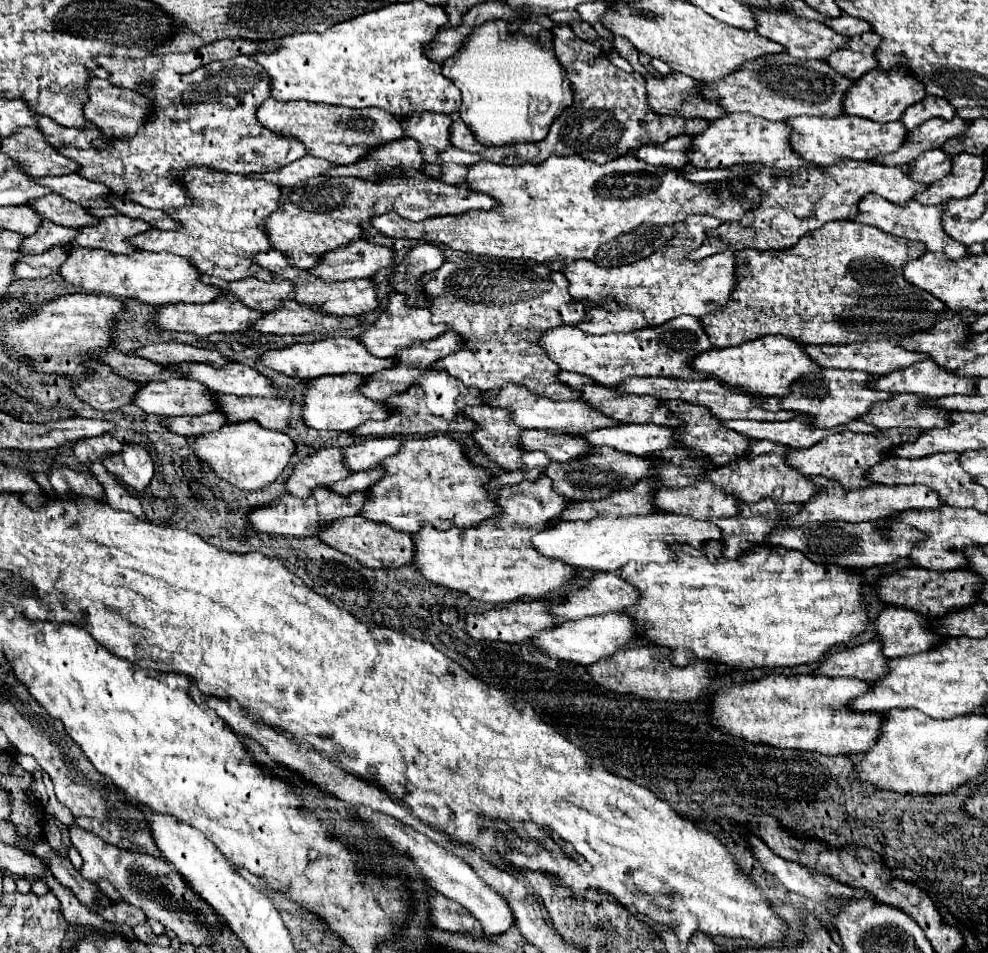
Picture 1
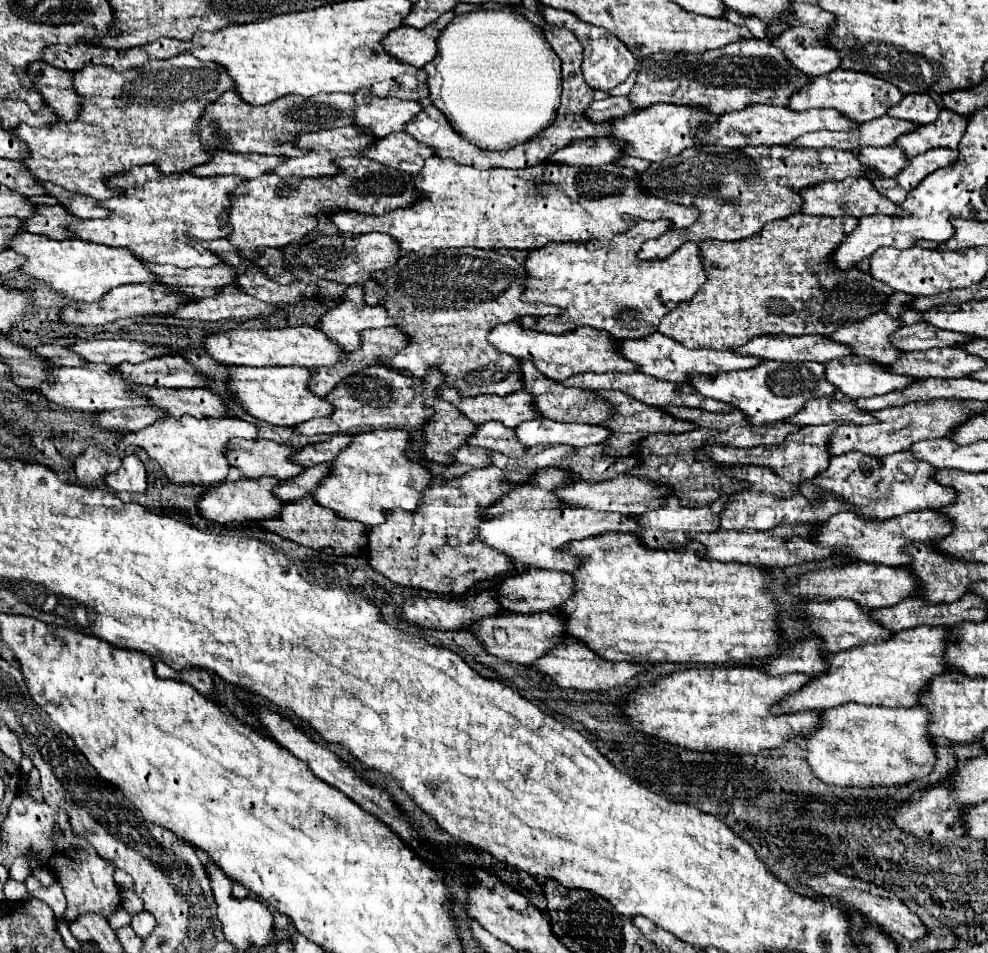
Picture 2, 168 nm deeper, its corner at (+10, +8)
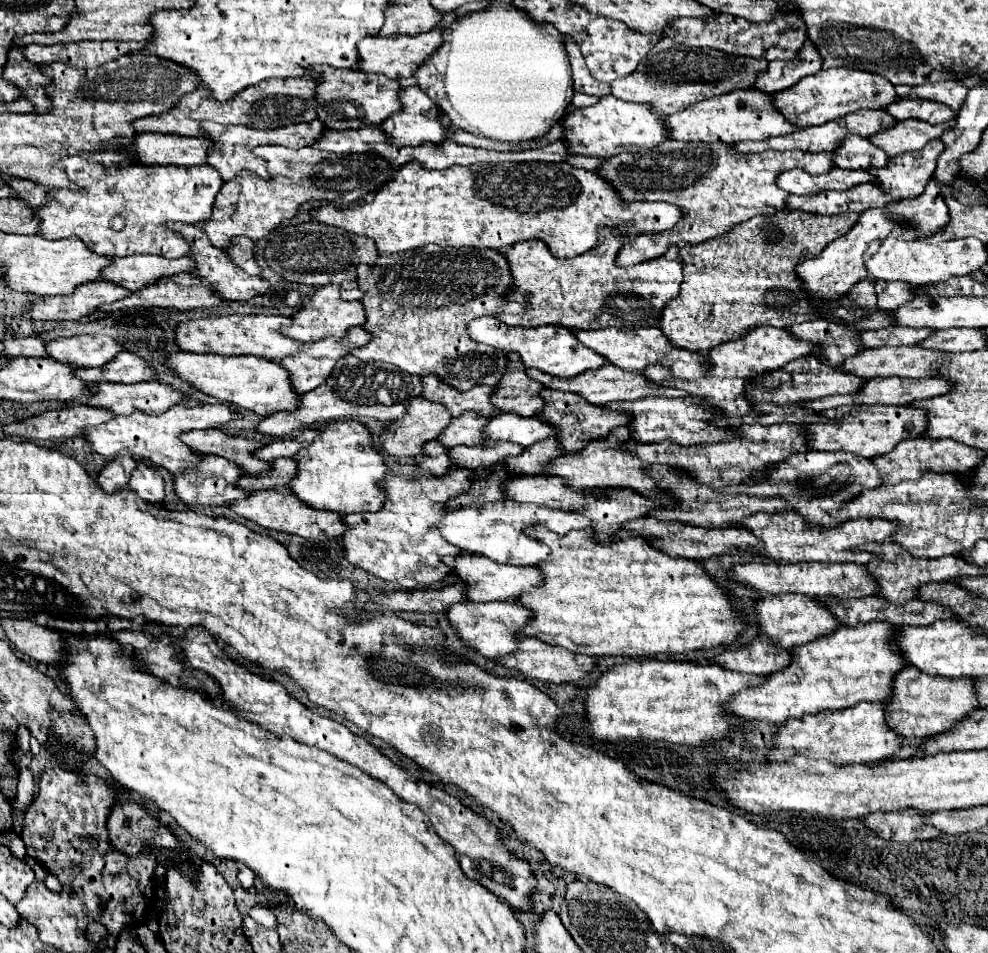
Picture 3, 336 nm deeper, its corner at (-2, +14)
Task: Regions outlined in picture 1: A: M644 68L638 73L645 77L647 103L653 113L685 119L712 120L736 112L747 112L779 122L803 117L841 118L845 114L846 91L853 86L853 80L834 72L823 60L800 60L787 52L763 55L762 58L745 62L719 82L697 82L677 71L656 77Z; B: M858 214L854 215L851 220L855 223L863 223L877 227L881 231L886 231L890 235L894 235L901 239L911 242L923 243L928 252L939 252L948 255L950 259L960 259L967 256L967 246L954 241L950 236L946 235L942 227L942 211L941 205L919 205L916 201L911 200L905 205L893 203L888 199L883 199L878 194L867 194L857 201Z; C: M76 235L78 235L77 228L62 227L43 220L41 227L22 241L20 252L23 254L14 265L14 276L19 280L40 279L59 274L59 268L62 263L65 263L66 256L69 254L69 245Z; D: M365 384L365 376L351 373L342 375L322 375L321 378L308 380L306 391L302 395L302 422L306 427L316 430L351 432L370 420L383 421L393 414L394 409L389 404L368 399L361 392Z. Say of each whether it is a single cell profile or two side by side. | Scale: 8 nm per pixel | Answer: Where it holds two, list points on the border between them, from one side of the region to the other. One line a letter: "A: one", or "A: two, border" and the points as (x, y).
A: two, border (698, 82), (694, 93), (700, 99), (715, 103), (725, 113)
B: one
C: two, border (68, 245), (57, 245), (38, 253), (22, 254)
D: one

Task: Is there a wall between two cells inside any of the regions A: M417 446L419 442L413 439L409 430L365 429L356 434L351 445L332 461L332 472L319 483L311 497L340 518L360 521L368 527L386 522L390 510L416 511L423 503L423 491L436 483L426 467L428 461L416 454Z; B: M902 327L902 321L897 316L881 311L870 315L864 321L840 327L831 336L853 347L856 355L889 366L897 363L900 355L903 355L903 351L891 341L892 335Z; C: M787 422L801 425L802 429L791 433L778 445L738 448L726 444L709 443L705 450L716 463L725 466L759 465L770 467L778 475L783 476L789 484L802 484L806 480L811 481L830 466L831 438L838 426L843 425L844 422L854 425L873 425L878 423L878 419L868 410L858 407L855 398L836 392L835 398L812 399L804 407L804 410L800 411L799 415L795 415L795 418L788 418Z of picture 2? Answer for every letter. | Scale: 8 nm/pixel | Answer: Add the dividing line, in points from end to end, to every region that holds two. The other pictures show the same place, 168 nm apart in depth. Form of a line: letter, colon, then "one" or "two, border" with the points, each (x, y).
A: one
B: one
C: two, border (842, 424), (834, 421), (825, 425), (807, 424), (802, 426)

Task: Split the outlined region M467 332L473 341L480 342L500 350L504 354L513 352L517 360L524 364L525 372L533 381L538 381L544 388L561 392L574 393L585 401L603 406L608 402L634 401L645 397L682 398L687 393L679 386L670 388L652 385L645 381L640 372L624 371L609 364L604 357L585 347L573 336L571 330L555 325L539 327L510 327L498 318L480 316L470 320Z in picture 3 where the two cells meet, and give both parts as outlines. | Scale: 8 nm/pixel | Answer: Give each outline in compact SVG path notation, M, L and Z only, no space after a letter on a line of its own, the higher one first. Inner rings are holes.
M480 316L470 320L467 332L473 341L480 342L500 350L504 354L513 352L517 360L527 368L539 371L553 377L570 378L588 369L597 369L609 364L604 357L585 347L573 336L571 330L555 325L539 325L539 327L510 327L498 318Z
M612 364L602 365L597 369L588 369L570 378L553 377L535 368L526 368L525 372L528 377L541 383L544 388L574 393L575 396L582 397L585 401L599 406L608 402L634 401L645 397L682 398L687 396L687 393L682 391L679 386L670 388L652 385L649 381L645 381L645 377L641 376L640 372L624 371Z

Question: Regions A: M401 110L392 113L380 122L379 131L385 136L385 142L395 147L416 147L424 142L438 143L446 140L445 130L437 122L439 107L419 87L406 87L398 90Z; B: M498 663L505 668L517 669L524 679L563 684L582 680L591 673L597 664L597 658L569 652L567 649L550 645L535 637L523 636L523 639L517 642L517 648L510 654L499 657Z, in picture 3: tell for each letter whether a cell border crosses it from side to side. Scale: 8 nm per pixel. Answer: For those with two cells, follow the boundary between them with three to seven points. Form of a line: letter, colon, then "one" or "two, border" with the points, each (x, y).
A: one
B: one

